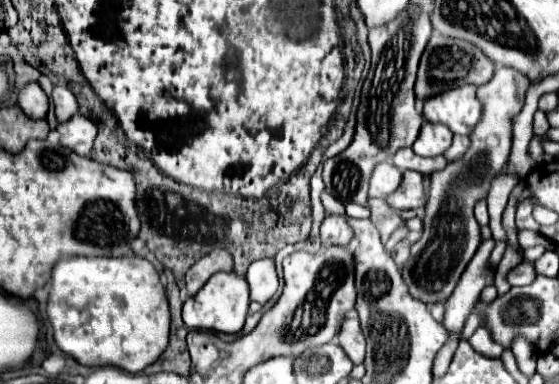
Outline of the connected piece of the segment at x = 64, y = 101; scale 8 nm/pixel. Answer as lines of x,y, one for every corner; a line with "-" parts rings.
55,85
51,99
55,105
57,121
67,121
69,117
73,117
77,113
77,99
65,85

